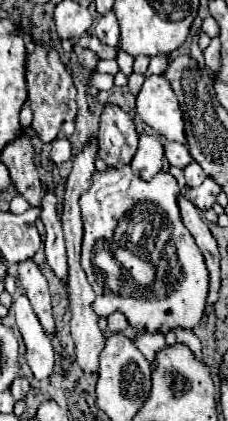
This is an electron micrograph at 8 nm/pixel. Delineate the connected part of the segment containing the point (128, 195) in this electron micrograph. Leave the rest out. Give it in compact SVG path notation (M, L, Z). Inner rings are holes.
M129 165L121 169L107 167L105 171L93 173L91 187L79 199L83 225L85 225L81 267L87 273L87 279L97 295L93 307L99 317L109 317L113 311L121 311L135 331L147 331L147 333L155 333L155 331L167 333L169 329L175 327L193 329L203 319L209 275L203 263L203 255L195 245L195 239L183 227L177 205L179 193L181 189L175 177L165 171L159 171L151 181L143 181L139 175L133 173ZM127 227L137 227L137 239L135 235L119 233L119 229L127 229Z

